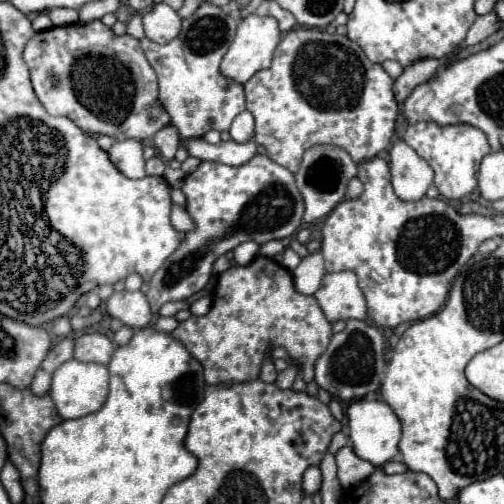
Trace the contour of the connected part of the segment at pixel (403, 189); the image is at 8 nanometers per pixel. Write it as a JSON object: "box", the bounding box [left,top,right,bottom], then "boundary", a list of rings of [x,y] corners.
{"box":[389,138,433,200],"boundary":[[[401,138],[395,140],[389,152],[393,190],[401,200],[421,200],[433,184],[431,166]]]}

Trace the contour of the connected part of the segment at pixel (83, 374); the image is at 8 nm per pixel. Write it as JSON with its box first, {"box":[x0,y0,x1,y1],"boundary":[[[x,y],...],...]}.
{"box":[49,360,109,420],"boundary":[[[69,360],[53,374],[53,384],[51,384],[49,394],[51,394],[51,398],[57,406],[59,416],[65,418],[65,420],[73,420],[73,418],[81,418],[81,416],[87,416],[91,412],[97,412],[103,406],[103,402],[107,400],[107,394],[109,394],[107,366]]]}

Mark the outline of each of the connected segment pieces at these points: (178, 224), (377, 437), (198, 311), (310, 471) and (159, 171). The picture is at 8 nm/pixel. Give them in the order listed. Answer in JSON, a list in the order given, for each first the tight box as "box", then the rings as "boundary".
[{"box":[171,204,193,232],"boundary":[[[173,204],[173,208],[171,208],[171,226],[179,232],[189,232],[189,228],[193,228],[193,222],[189,220],[189,214],[179,204]]]},{"box":[347,400,401,466],"boundary":[[[355,400],[347,408],[347,420],[351,430],[349,432],[351,446],[357,452],[357,456],[371,462],[373,466],[383,466],[397,456],[399,452],[397,446],[401,440],[401,422],[389,404],[379,400]]]},{"box":[190,296,212,316],"boundary":[[[203,296],[190,306],[190,311],[195,316],[203,316],[207,314],[211,306],[212,298],[210,296]]]},{"box":[303,466,321,496],"boundary":[[[311,466],[303,474],[303,490],[305,494],[313,496],[315,492],[319,492],[319,488],[321,488],[321,470],[317,466]]]},{"box":[147,156,165,176],"boundary":[[[153,156],[151,160],[147,160],[147,174],[149,176],[163,176],[165,172],[165,162],[161,156]]]}]

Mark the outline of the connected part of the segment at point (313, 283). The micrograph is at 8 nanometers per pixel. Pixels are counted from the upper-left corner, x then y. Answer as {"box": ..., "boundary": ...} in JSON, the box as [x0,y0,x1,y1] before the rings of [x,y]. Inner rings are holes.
{"box":[293,252,325,296],"boundary":[[[321,252],[305,256],[301,264],[293,270],[295,288],[299,294],[305,294],[305,296],[313,296],[321,288],[323,276],[325,276],[325,266],[323,266]]]}

